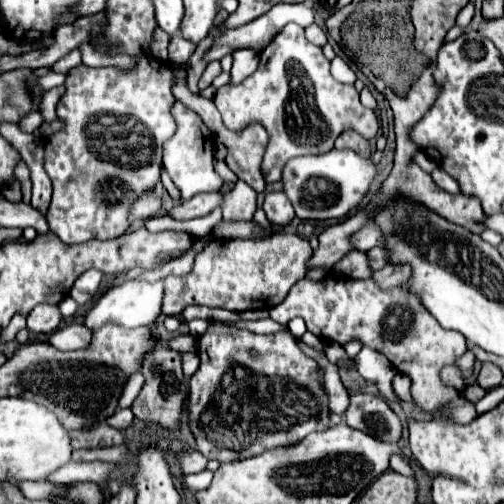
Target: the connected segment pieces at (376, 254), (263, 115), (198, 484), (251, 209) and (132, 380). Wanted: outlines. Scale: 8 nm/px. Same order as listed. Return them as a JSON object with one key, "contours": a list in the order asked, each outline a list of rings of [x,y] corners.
{"contours":[[[[375,246],[375,248],[367,250],[365,254],[367,254],[367,260],[369,260],[369,268],[371,268],[371,270],[383,268],[383,266],[387,264],[387,260],[385,260],[385,250],[383,250],[383,248],[379,248],[379,246]]],[[[287,24],[261,52],[255,74],[241,84],[227,84],[217,90],[213,102],[221,112],[225,128],[237,132],[259,122],[267,130],[269,144],[261,162],[261,174],[267,184],[281,180],[283,166],[289,158],[317,156],[333,150],[335,138],[345,130],[357,130],[367,140],[377,134],[377,114],[361,106],[355,86],[341,84],[331,76],[329,64],[321,48],[309,44],[301,26]]],[[[203,470],[203,472],[199,472],[199,474],[189,474],[189,476],[183,478],[183,486],[185,486],[187,490],[193,490],[193,492],[205,490],[205,488],[211,484],[211,478],[213,478],[213,474],[211,474],[209,470]]],[[[239,180],[229,192],[225,192],[225,204],[221,206],[223,220],[225,222],[235,222],[235,220],[249,222],[257,208],[255,198],[257,198],[257,192],[249,184]]],[[[135,372],[133,376],[129,376],[129,380],[125,382],[125,392],[121,392],[121,400],[119,400],[119,408],[121,406],[131,406],[133,400],[137,398],[139,390],[143,386],[143,376],[139,372]]]]}

